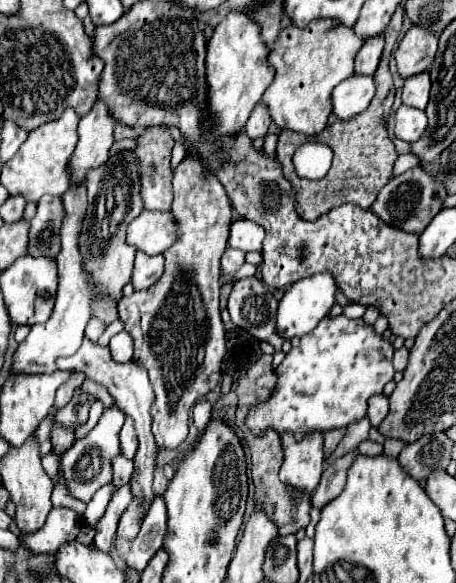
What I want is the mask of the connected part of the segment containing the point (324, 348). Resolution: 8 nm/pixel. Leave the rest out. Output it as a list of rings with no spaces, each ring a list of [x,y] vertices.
[[[334,316],[324,318],[310,334],[300,338],[300,346],[292,348],[284,362],[276,368],[278,384],[270,396],[270,400],[262,406],[256,406],[248,414],[248,428],[254,434],[264,432],[264,428],[274,428],[278,432],[294,432],[296,438],[300,438],[304,432],[326,432],[332,428],[348,426],[360,418],[366,416],[366,400],[374,394],[382,394],[382,388],[386,382],[392,380],[394,368],[392,368],[392,354],[394,348],[390,340],[384,340],[380,334],[376,334],[374,326],[366,324],[362,318],[350,320],[346,316]]]

